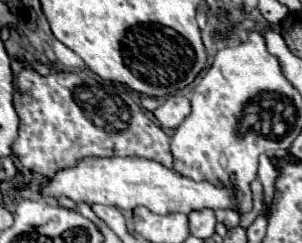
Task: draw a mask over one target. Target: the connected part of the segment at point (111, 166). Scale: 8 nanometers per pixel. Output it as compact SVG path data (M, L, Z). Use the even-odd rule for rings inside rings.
M83 158L71 168L61 168L55 172L55 176L45 178L45 184L39 186L41 196L51 196L51 198L71 198L75 204L105 204L105 206L115 206L125 212L131 212L137 206L147 206L155 214L169 214L169 212L183 212L189 214L193 210L201 208L237 208L233 204L233 188L219 188L207 182L195 182L191 178L181 176L175 170L163 168L159 162L153 160L139 160L139 158Z

